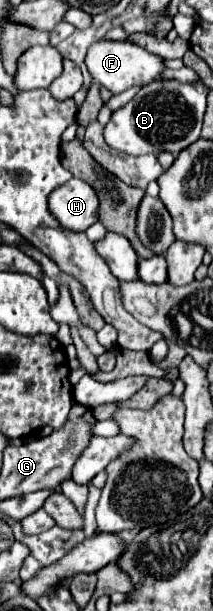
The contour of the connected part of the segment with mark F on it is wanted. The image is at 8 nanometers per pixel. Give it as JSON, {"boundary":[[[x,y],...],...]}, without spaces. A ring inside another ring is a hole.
{"boundary":[[[99,40],[95,42],[85,58],[87,70],[91,78],[107,88],[113,96],[121,94],[133,86],[147,86],[151,82],[165,82],[163,70],[165,70],[165,60],[161,56],[155,56],[131,42],[109,42],[109,40]]]}

